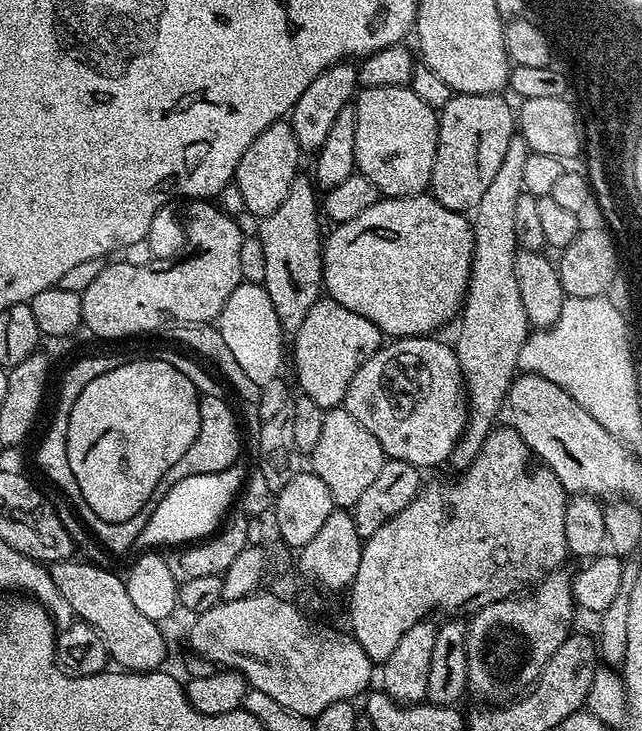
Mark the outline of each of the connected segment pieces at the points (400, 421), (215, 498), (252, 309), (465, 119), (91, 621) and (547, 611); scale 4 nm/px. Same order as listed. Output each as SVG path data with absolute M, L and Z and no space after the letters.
M431 335L427 336L405 336L403 338L393 339L391 342L385 343L380 349L373 354L370 359L364 361L360 365L360 369L354 374L354 378L350 382L350 386L344 395L344 403L342 407L352 415L355 420L362 422L362 426L366 426L366 430L370 430L370 434L374 434L374 438L378 438L378 446L382 446L385 457L401 460L402 462L410 462L414 467L427 470L435 464L440 464L451 457L454 446L460 441L460 436L464 433L464 424L468 421L468 397L465 393L464 380L462 370L459 368L458 358L456 357L456 349L451 343L443 344L440 340L432 340Z
M241 439L236 444L236 456L232 456L224 468L212 472L188 472L188 478L182 478L182 482L172 487L162 502L154 506L154 514L150 514L146 526L140 531L139 547L160 550L163 544L187 546L211 536L229 515L249 471L250 460L249 457L247 460L245 441Z
M248 280L241 282L226 300L226 306L223 307L222 312L228 312L228 310L230 310L230 320L236 332L232 336L232 342L227 345L234 358L237 359L238 366L242 367L255 385L266 385L277 379L282 358L284 356L285 359L286 356L286 338L281 330L274 304L270 296L266 294L263 285L258 282L252 284Z
M457 92L446 102L444 108L439 109L438 142L436 143L436 157L434 158L434 170L430 185L431 195L435 196L442 206L446 206L455 212L471 213L478 206L482 194L489 189L494 174L498 172L498 166L506 155L506 148L518 128L518 120L514 115L514 108L504 101L503 95L491 92L490 94L466 94Z
M76 558L53 563L50 569L58 590L73 607L74 616L102 634L113 665L125 672L155 672L163 665L160 663L168 656L168 644L160 629L163 627L134 606L123 575L115 576L110 569L99 568L96 564L79 564Z
M564 570L554 571L527 594L499 600L471 613L472 621L467 621L465 634L467 691L471 695L481 696L484 702L511 702L525 690L531 689L542 674L546 662L550 662L550 654L554 654L554 650L558 650L558 646L562 646L562 642L573 635L572 619L578 613L578 605L572 596L572 579Z

